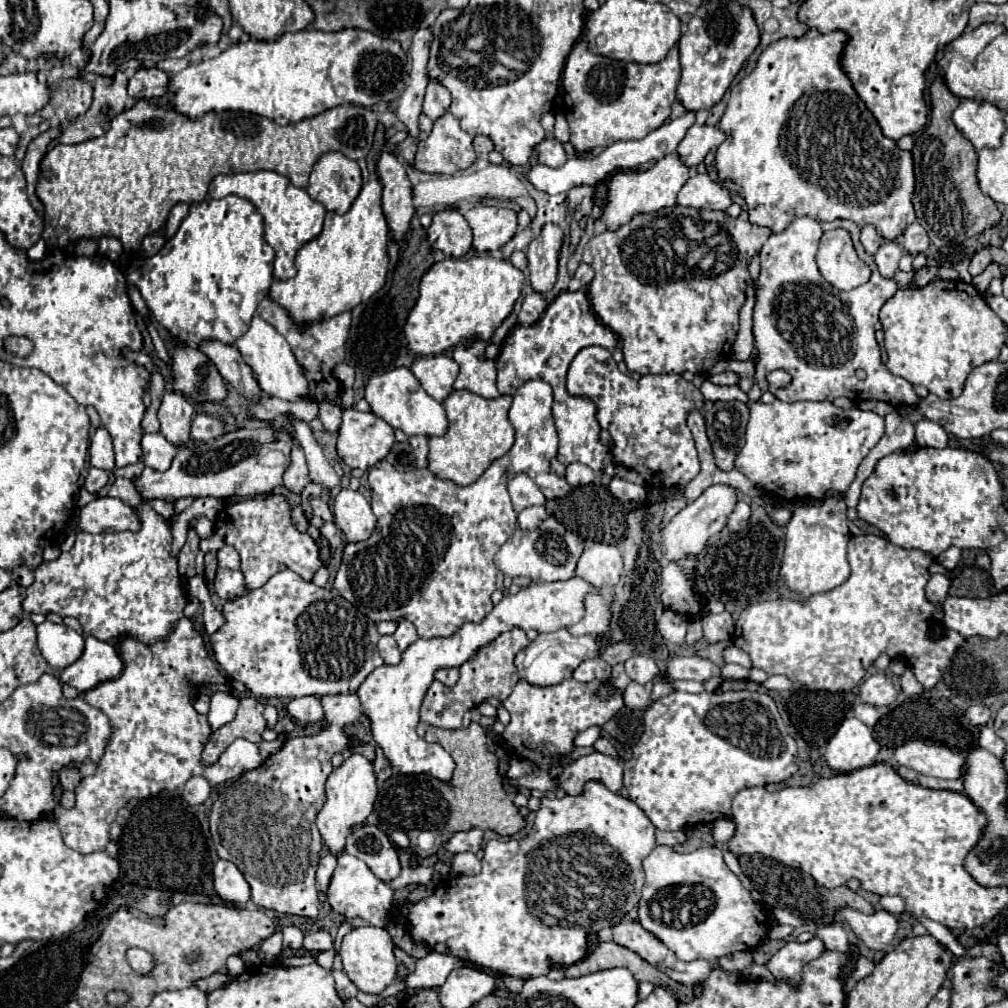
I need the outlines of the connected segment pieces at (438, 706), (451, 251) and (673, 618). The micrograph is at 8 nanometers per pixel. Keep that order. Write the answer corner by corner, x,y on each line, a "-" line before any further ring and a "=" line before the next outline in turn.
513,627
507,633
501,633
497,639
491,643
483,645
469,661
461,665
461,675
459,681
453,687
445,687
439,681
433,681
431,687
425,693
423,705
421,705
421,721
431,725
431,727
441,727
441,729
459,729
463,713
477,707
489,697
497,697
505,701
513,689
513,685
519,681
517,667
513,663
515,655
529,645
529,639
523,629
=
457,209
435,213
433,223
427,229
427,237
433,249
439,249
449,257
463,257
471,249
473,241
471,227
=
665,609
659,623
657,623
657,629
667,643
681,645
685,641
685,635
687,635
687,619

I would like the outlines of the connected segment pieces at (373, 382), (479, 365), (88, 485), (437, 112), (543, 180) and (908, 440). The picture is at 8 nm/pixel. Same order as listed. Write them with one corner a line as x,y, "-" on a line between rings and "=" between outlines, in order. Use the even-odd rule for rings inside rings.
397,367
383,375
375,375
369,379
365,387
365,399
371,405
371,411
383,417
391,427
405,431
407,435
445,435
447,431
447,415
439,401
435,401
421,387
419,379
407,367
=
473,341
471,345
457,345
453,351
453,359
459,363
461,371
455,381
455,389
467,389
473,391
485,399
499,397
495,379
497,369
495,361
485,357
485,341
=
91,467
91,469
89,469
89,475
87,475
87,479
85,479
85,489
87,489
87,491
97,493
97,491
101,491
107,483
109,483
109,473
107,473
107,471
97,469
97,467
=
431,79
427,85
427,93
425,93
423,113
431,119
437,119
447,111
449,103
451,103
451,93
447,91
447,87
443,87
437,79
=
683,113
681,117
677,117
673,123
669,125
661,125
659,129
651,131
647,137
639,139
639,141
617,141
613,143
611,147
607,147
601,155
593,157
593,159
577,159
577,157
569,157
567,163
559,169
551,169
547,165
535,165
529,173
527,173
527,179
539,189
539,191
545,191
549,195
555,195
555,193
563,193
563,191
569,191
571,187
575,185
595,185
599,183
601,179
605,179
607,175
611,175
613,171
617,169
637,169
641,165
647,165
649,161
659,161
663,159
665,155
673,153
679,145
679,141
685,137
687,129
695,123
695,113
=
897,411
889,413
885,417
885,435
881,437
881,441
869,451
869,455
861,461
859,469
857,469
857,477
855,481
849,485
847,493
845,493
845,503
849,507
857,505
859,493
861,493
861,485
863,481
871,475
871,469
875,469
875,463
885,457
887,453
893,453
897,449
907,449
915,445
915,425
911,421
903,421

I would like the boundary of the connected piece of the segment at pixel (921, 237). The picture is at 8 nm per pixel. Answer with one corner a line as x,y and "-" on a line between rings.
913,223
913,225
909,225
905,229
905,233
903,233
903,249
905,249
905,253
919,255
919,253
925,253
929,245
931,245
929,235
919,223

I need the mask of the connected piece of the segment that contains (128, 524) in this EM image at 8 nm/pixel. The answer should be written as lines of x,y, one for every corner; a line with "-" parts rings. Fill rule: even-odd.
99,497
81,509
81,531
105,533
105,531
133,531
141,527
141,519
135,507
117,497

